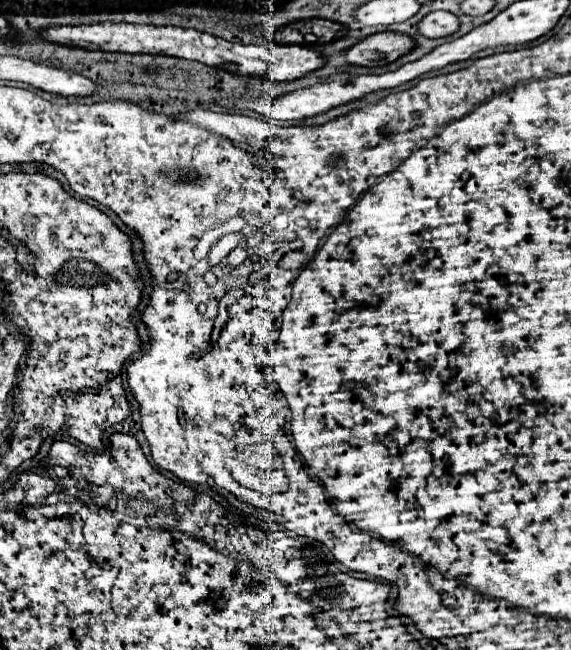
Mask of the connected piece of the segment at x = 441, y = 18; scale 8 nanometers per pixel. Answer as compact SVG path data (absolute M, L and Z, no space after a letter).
M432 11L418 21L418 33L424 37L446 37L458 31L458 17L446 11Z

